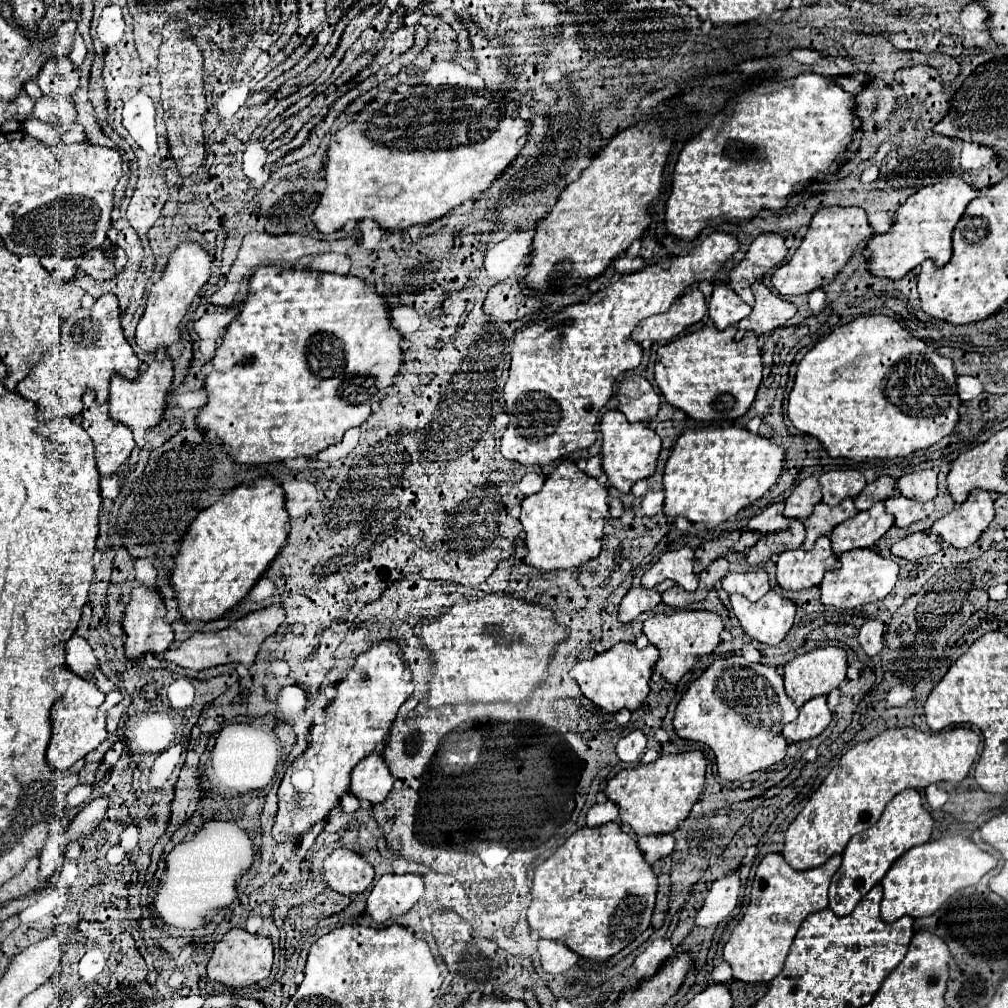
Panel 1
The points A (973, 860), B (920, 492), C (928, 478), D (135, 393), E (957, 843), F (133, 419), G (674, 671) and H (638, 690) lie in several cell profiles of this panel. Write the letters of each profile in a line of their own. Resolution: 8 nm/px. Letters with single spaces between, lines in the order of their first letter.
A E
B C
D F
G
H

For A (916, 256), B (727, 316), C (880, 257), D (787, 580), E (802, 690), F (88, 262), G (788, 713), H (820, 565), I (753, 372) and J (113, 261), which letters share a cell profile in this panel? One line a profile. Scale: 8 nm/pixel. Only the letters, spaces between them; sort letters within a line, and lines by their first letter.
A C
B
D H
E
F J
G
I

